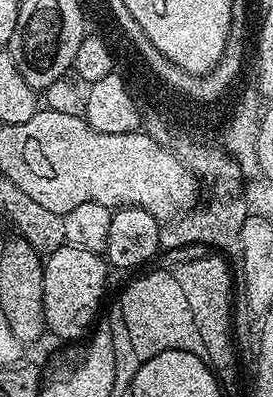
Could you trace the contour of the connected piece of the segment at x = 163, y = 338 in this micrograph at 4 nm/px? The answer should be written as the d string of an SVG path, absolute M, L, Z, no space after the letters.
M168 269L152 270L138 273L138 278L121 294L123 334L129 339L131 348L135 348L136 358L143 363L151 360L151 356L159 356L159 352L168 350L201 354L203 340L195 328L195 316L191 316L191 304L187 304L187 296L179 280L175 280Z

